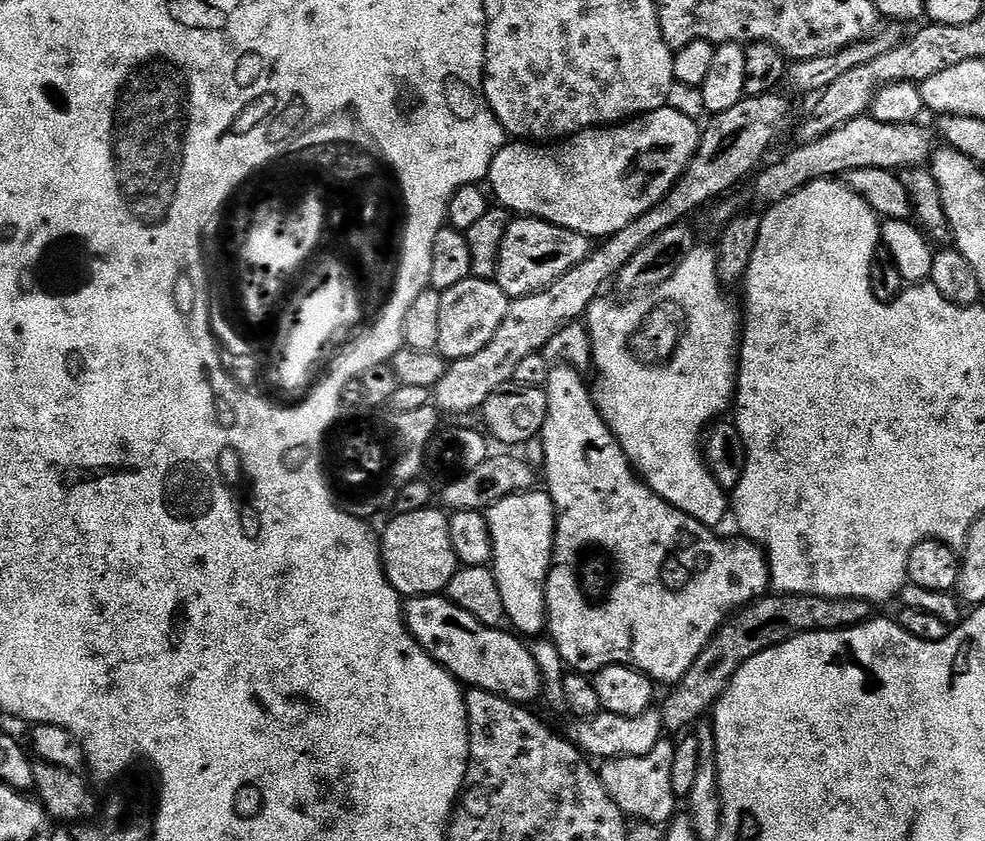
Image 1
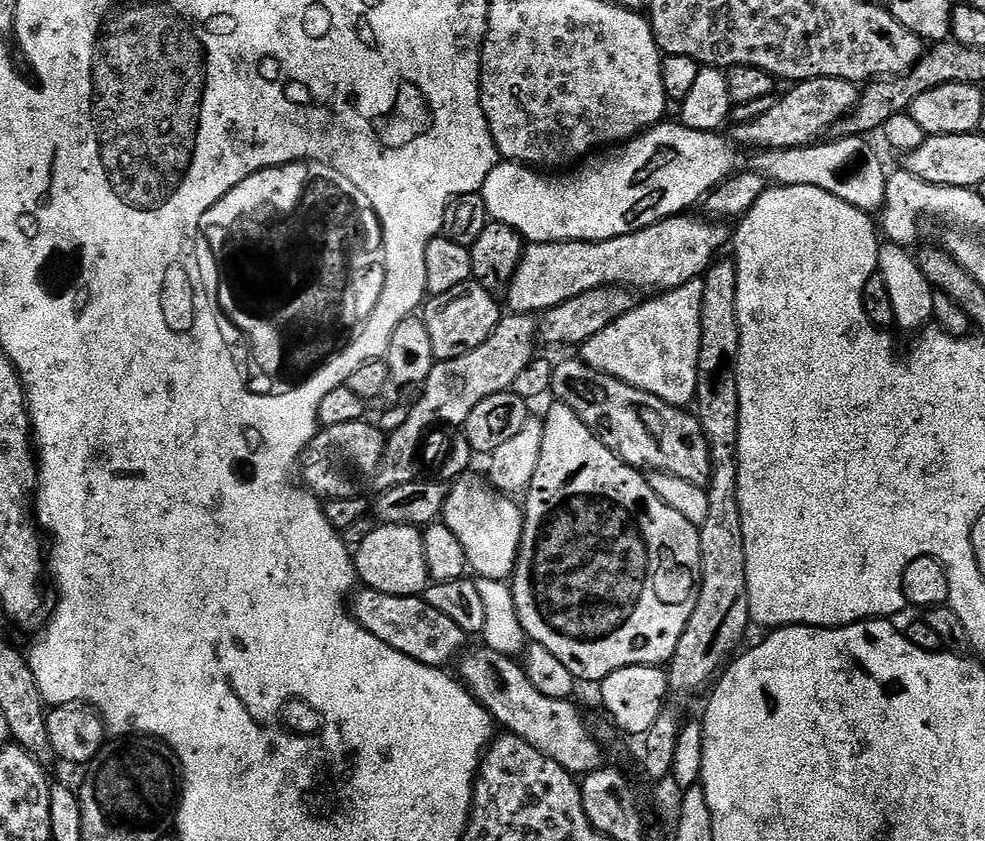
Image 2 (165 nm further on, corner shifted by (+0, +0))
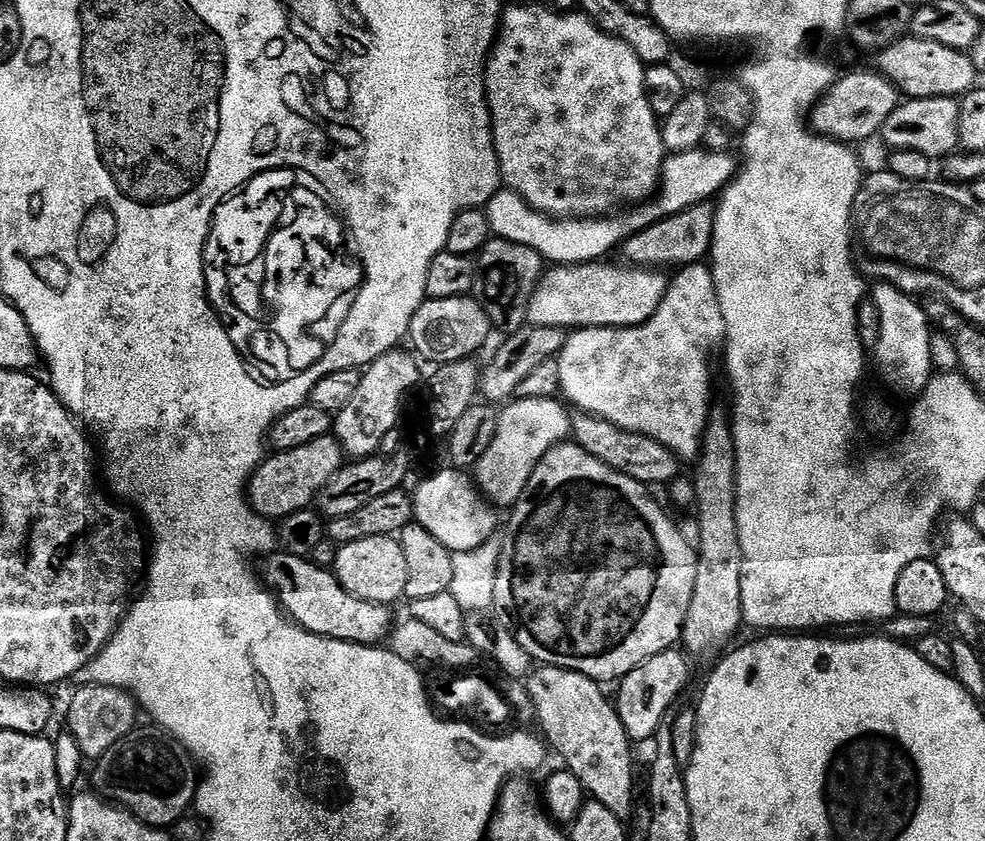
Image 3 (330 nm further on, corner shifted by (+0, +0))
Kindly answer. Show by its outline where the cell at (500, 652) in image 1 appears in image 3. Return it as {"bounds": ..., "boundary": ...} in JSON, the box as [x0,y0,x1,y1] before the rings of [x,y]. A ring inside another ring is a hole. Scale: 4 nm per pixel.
{"bounds":[262,554,394,645],"boundary":[[[272,554],[263,561],[264,572],[262,571],[262,583],[269,592],[276,598],[285,616],[295,622],[300,628],[304,628],[310,634],[330,638],[331,640],[341,640],[351,644],[371,644],[379,645],[381,642],[389,639],[390,633],[394,627],[392,620],[393,609],[387,604],[375,604],[366,602],[362,598],[354,598],[338,582],[335,571],[320,568],[314,565],[305,557],[296,557],[287,554]]]}

